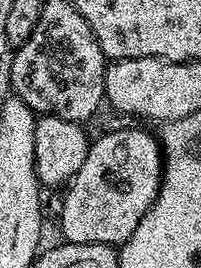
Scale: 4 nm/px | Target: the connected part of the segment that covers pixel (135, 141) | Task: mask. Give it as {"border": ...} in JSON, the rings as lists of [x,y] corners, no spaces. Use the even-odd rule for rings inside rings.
{"border":[[[116,128],[106,132],[88,145],[86,162],[78,169],[78,174],[68,181],[63,189],[64,201],[60,204],[60,232],[70,243],[104,243],[119,246],[126,243],[138,230],[138,222],[156,201],[160,189],[160,177],[166,165],[159,139],[140,128]]]}

